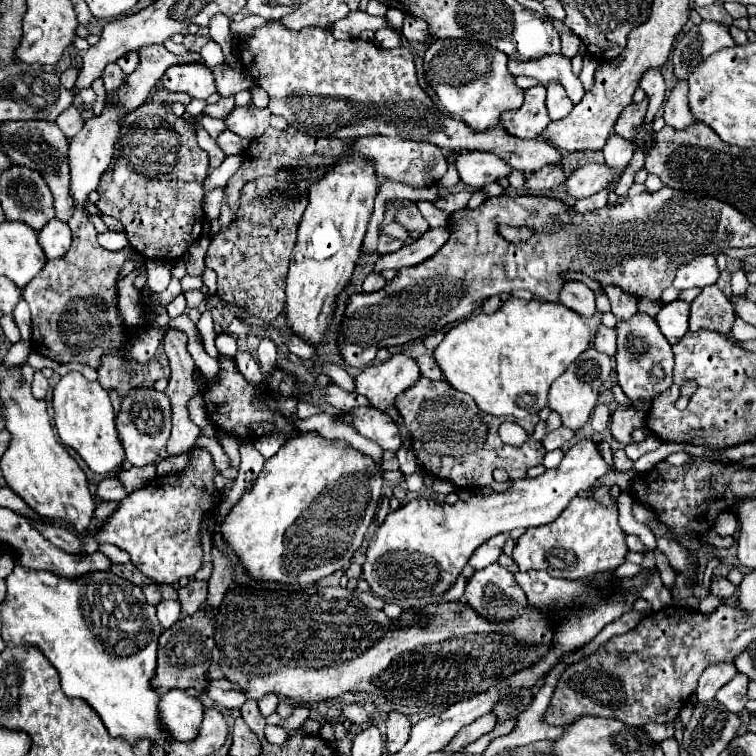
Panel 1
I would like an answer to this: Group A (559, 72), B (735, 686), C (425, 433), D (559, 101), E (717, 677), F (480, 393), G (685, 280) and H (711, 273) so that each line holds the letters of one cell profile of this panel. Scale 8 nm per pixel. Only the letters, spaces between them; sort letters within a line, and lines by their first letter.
A
B
C
D
E
F
G H

